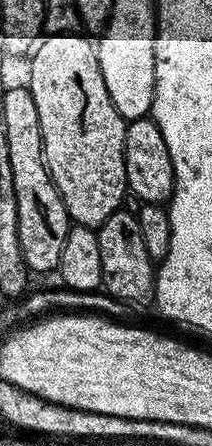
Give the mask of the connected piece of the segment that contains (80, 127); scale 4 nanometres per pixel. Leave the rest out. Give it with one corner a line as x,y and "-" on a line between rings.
81,32
49,35
36,43
29,62
27,88
39,108
39,128
43,132
45,167
53,178
55,188
67,208
70,219
79,226
99,228
107,216
122,209
127,193
125,184
126,119
115,108
99,68
97,47

